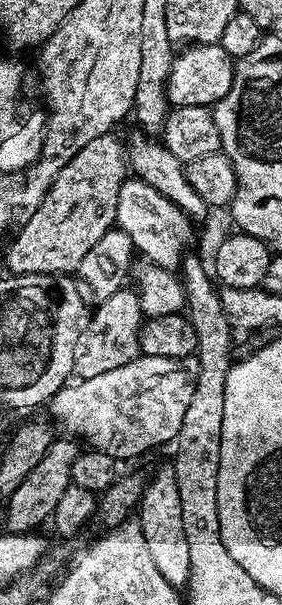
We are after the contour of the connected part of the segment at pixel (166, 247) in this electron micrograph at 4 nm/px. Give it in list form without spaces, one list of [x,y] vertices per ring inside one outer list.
[[[136,177],[126,178],[119,189],[116,226],[131,237],[134,248],[155,265],[177,269],[181,266],[185,246],[193,239],[194,224],[171,200]]]

